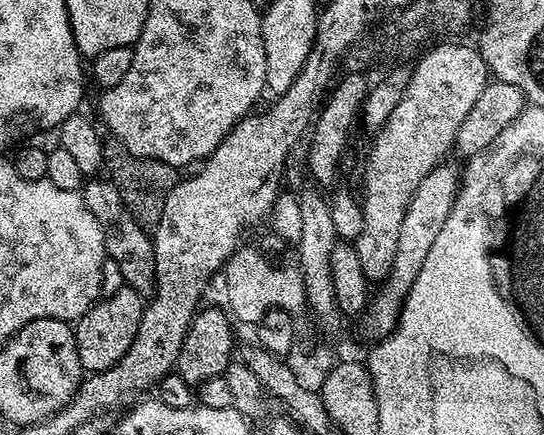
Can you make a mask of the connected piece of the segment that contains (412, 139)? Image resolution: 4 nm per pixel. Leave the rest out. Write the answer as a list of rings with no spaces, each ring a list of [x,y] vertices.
[[[444,43],[433,44],[415,62],[417,65],[412,69],[412,77],[410,73],[404,87],[404,98],[400,100],[398,107],[394,107],[394,111],[390,111],[390,119],[386,119],[386,123],[375,130],[373,137],[376,138],[372,141],[372,150],[369,151],[368,162],[364,165],[364,218],[362,233],[358,235],[354,244],[358,251],[358,259],[362,262],[362,271],[372,283],[383,283],[390,275],[394,267],[394,254],[398,248],[402,218],[406,216],[406,207],[410,207],[410,199],[414,199],[414,191],[418,191],[418,183],[422,183],[422,179],[430,175],[432,168],[447,158],[444,156],[448,152],[453,152],[458,129],[462,127],[462,119],[470,115],[470,107],[478,103],[478,95],[482,95],[490,80],[488,64],[482,59],[479,48],[440,44]]]

